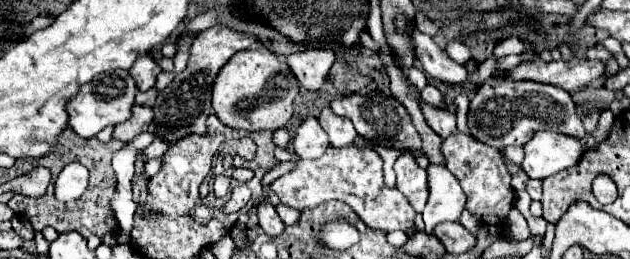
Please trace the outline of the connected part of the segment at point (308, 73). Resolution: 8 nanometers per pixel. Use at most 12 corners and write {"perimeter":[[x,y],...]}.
{"perimeter":[[331,48],[287,56],[303,88],[319,90],[335,62]]}

